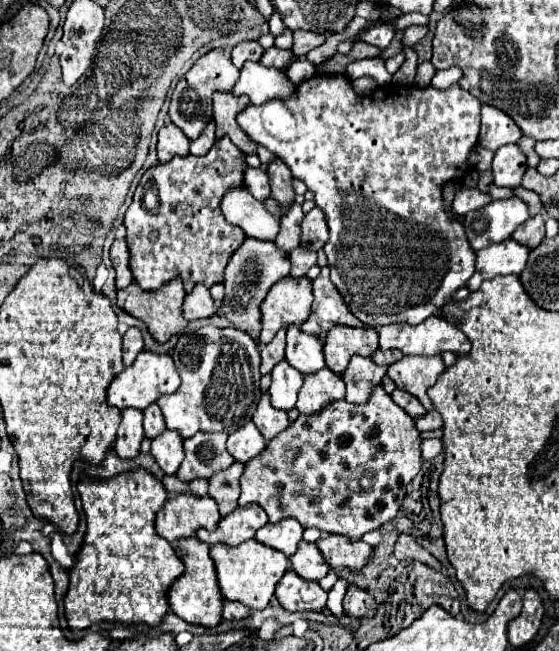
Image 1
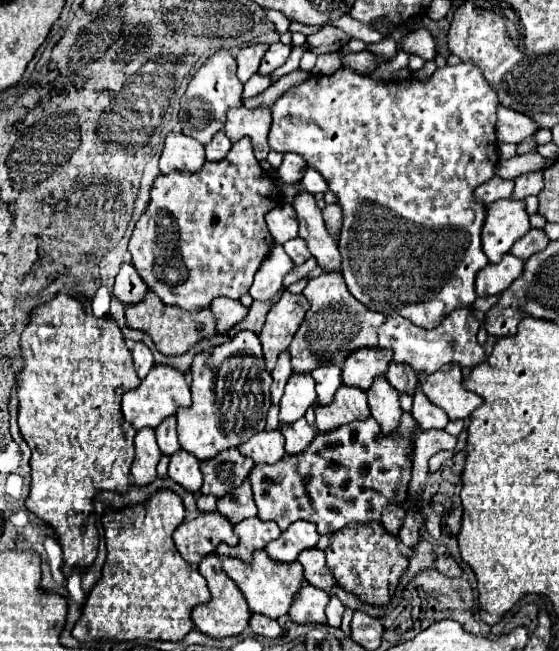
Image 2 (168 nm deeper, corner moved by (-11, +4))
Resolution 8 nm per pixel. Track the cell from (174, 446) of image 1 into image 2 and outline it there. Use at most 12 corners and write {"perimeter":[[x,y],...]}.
{"perimeter":[[180,449],[170,457],[168,475],[198,493],[198,461]]}

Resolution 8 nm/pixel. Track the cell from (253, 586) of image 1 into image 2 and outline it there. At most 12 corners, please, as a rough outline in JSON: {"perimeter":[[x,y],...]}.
{"perimeter":[[264,549],[250,563],[222,557],[222,569],[250,611],[278,619],[302,585],[302,565]]}

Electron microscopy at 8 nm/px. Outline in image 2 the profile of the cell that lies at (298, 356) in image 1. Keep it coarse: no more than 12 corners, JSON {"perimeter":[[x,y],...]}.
{"perimeter":[[320,363],[312,377],[318,403],[328,403],[340,387],[340,367]]}

